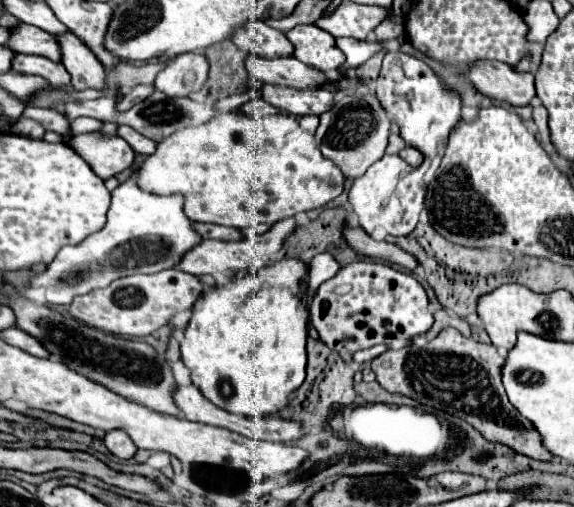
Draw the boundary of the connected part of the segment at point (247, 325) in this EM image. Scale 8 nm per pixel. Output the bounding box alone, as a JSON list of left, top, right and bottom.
[181,259,309,421]

